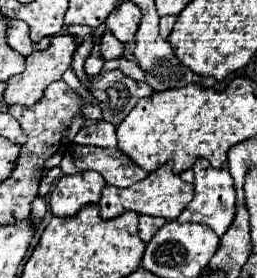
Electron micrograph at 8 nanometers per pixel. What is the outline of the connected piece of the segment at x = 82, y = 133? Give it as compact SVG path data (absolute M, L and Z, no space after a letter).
M99 120L99 122L91 122L87 126L83 126L75 138L75 144L89 144L89 146L101 146L101 148L117 148L117 134L115 134L115 126Z

